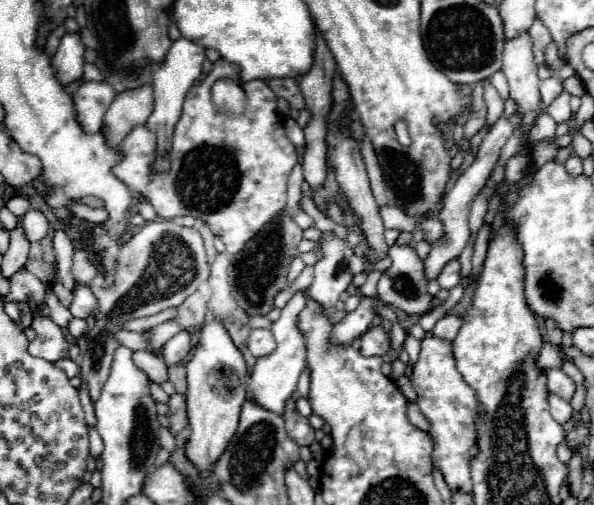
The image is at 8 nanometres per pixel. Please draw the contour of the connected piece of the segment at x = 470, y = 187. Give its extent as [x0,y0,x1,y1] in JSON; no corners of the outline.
[425,99,517,279]

